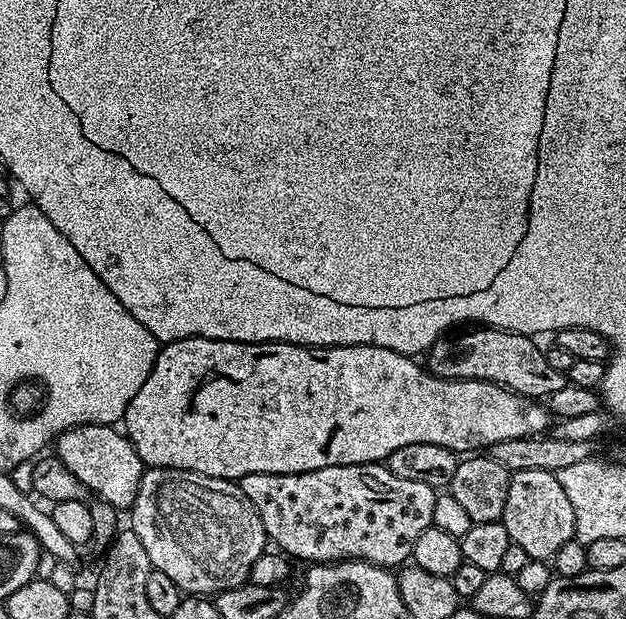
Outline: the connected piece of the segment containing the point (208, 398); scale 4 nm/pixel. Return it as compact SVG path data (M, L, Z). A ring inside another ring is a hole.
M200 336L172 340L160 347L153 370L149 378L145 378L145 386L133 394L133 402L129 402L122 423L127 424L125 435L147 468L180 468L224 482L237 482L249 474L297 474L321 470L325 466L377 464L386 461L393 450L413 446L413 442L433 442L433 446L445 446L456 454L475 454L480 450L490 450L495 443L505 442L506 439L538 437L548 431L549 413L538 399L518 396L508 388L484 380L442 380L439 376L432 376L426 367L419 365L418 368L415 363L410 356L372 344L317 348L306 344L242 344L236 340L210 340Z

